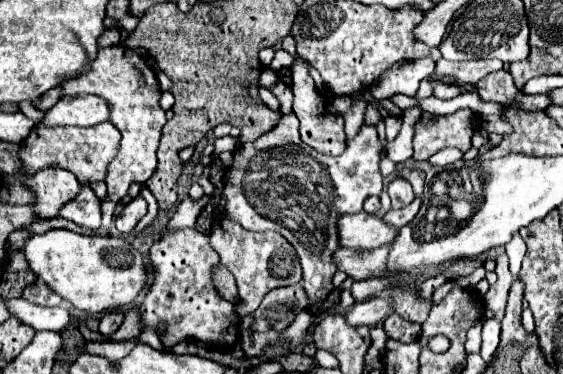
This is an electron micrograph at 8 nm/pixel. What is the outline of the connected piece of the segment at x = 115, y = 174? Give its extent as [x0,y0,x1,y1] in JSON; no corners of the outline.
[62,46,166,230]

